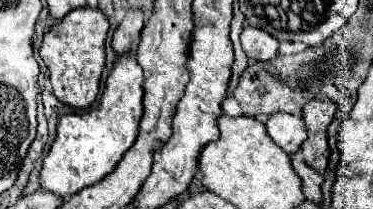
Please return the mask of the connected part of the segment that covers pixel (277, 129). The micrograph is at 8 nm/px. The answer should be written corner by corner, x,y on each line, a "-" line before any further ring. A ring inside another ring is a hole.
281,111
269,117
267,133
287,153
295,153
301,147
301,143
307,139
307,129
305,129
303,117
287,115

